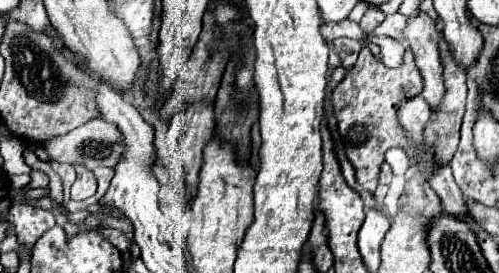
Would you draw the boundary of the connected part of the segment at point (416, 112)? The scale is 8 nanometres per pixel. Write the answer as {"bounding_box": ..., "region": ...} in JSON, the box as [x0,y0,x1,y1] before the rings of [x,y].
{"bounding_box":[399,96,431,158],"region":[[[421,96],[407,100],[407,102],[399,108],[399,122],[401,122],[401,126],[411,134],[411,140],[415,142],[417,158],[421,156],[423,128],[425,128],[425,122],[429,120],[429,114],[431,114],[431,106],[427,106],[427,102],[425,102]]]}

